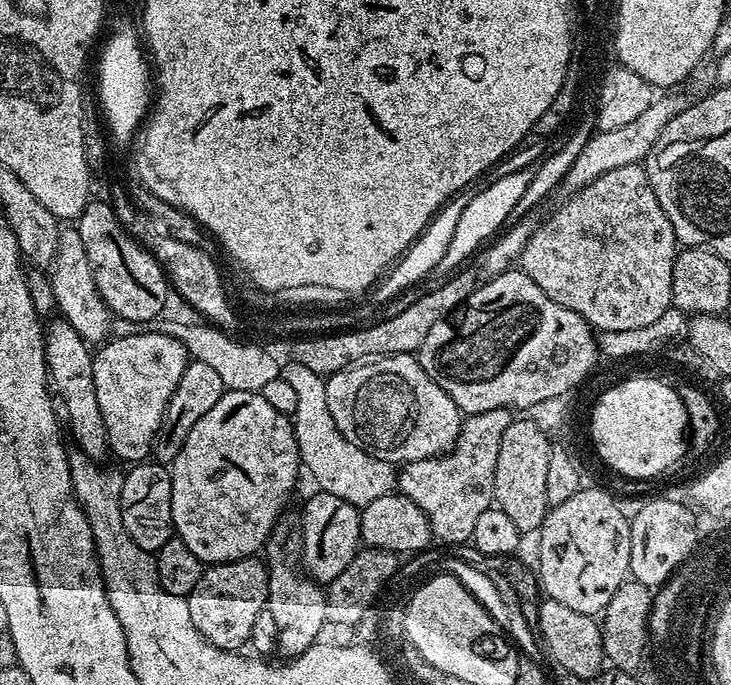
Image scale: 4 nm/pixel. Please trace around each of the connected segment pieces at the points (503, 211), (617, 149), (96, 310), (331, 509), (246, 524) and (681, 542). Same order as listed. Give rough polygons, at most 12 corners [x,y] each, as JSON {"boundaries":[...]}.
{"boundaries":[[[532,166],[484,184],[429,285],[444,283],[513,219]],[[660,94],[618,130],[593,131],[559,191],[643,162],[689,97]],[[61,231],[50,270],[56,306],[88,344],[112,315],[98,294],[85,243]],[[316,490],[302,568],[327,586],[361,551],[360,508]],[[225,391],[172,460],[205,565],[255,557],[302,472],[293,421]],[[676,498],[648,500],[630,523],[630,576],[667,579],[692,545]]]}

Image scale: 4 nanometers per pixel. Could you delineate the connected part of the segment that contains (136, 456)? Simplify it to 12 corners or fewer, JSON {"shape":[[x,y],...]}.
{"shape":[[132,330],[92,358],[112,456],[149,459],[190,363],[178,337]]}

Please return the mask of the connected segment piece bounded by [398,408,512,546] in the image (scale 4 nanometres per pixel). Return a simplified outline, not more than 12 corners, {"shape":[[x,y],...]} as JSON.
{"shape":[[509,409],[469,415],[451,451],[403,465],[398,491],[448,546],[493,507]]}

